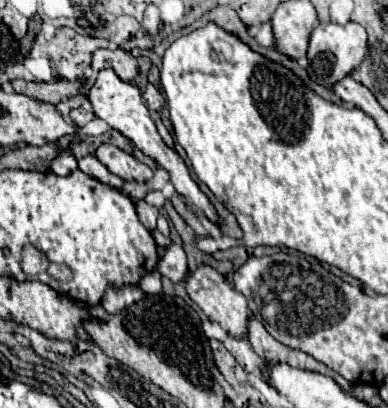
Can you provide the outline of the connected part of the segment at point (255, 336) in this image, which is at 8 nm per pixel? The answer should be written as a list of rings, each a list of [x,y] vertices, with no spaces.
[[[251,316],[249,320],[249,342],[253,346],[253,350],[267,362],[273,362],[273,364],[289,364],[293,368],[301,368],[301,370],[311,370],[311,372],[319,372],[319,374],[325,374],[329,378],[333,378],[345,392],[351,390],[353,384],[349,384],[343,376],[339,376],[337,372],[329,370],[325,364],[317,362],[315,358],[311,358],[309,354],[305,352],[299,352],[299,350],[293,350],[293,348],[287,348],[283,346],[281,342],[277,342],[267,330],[265,326],[255,320]]]

